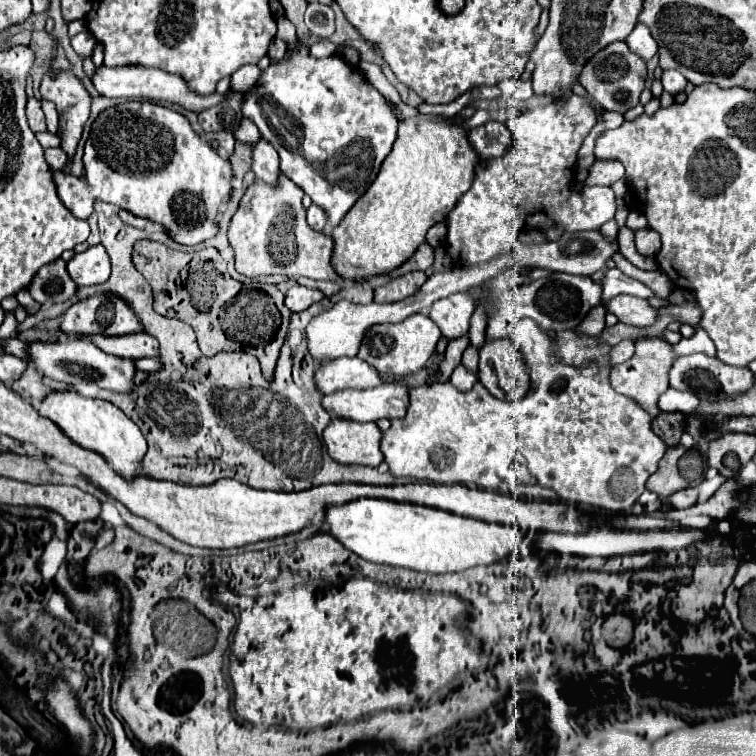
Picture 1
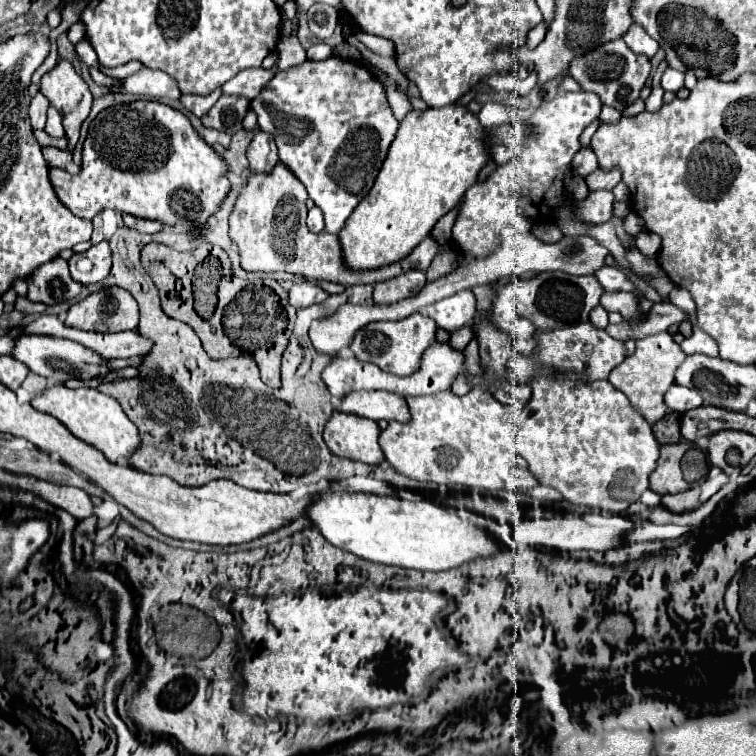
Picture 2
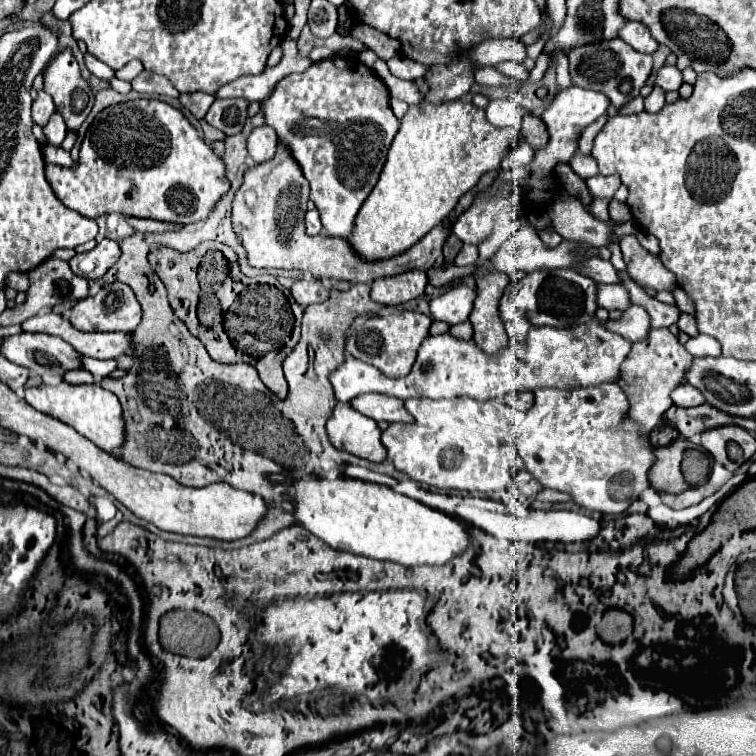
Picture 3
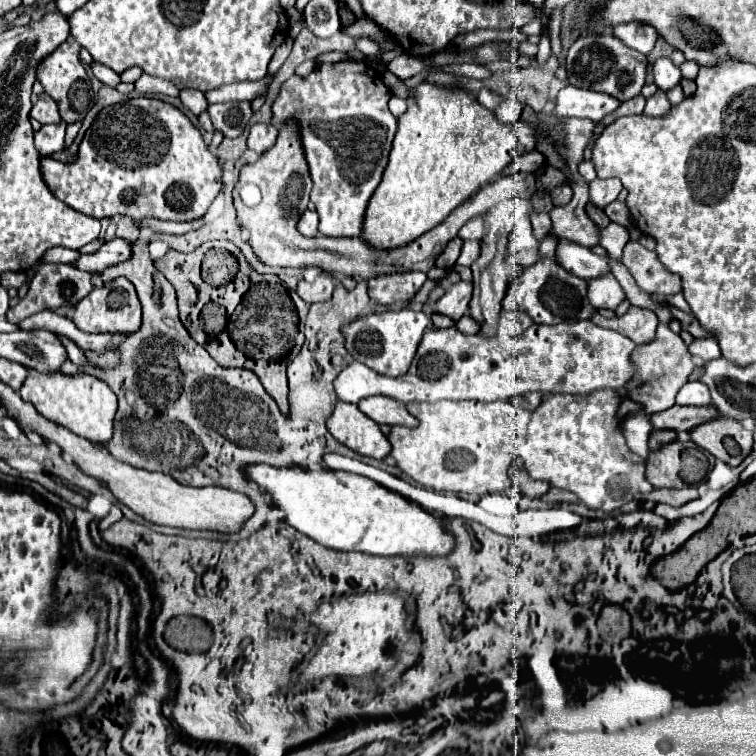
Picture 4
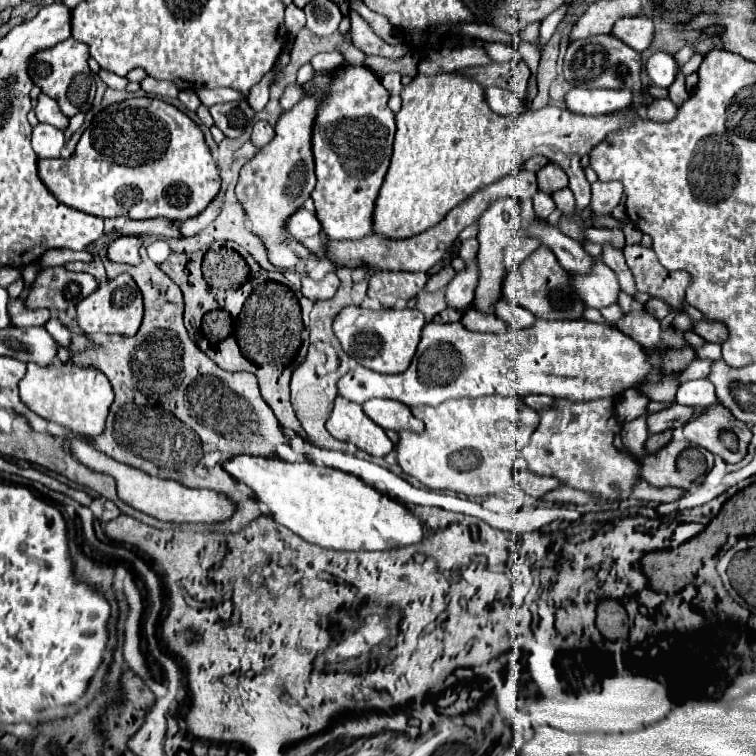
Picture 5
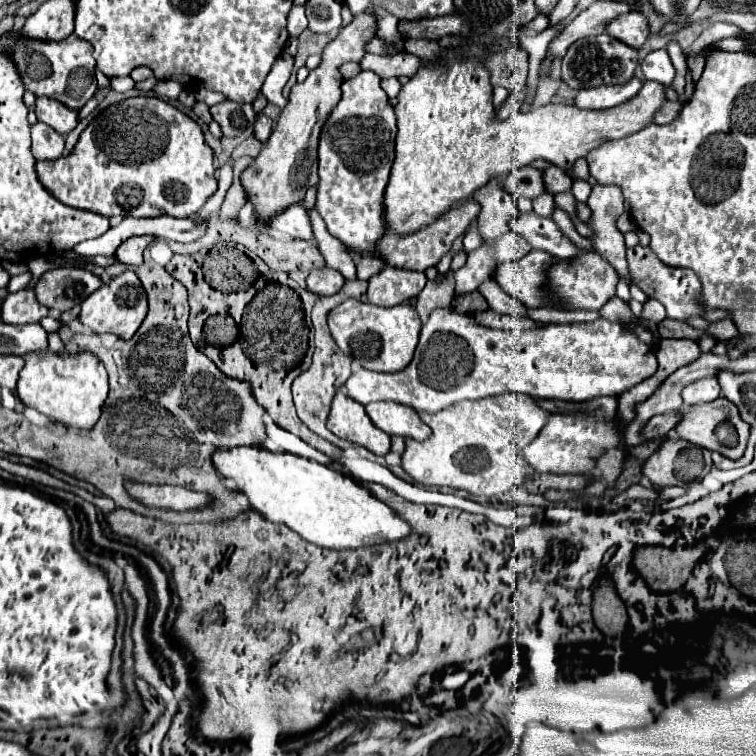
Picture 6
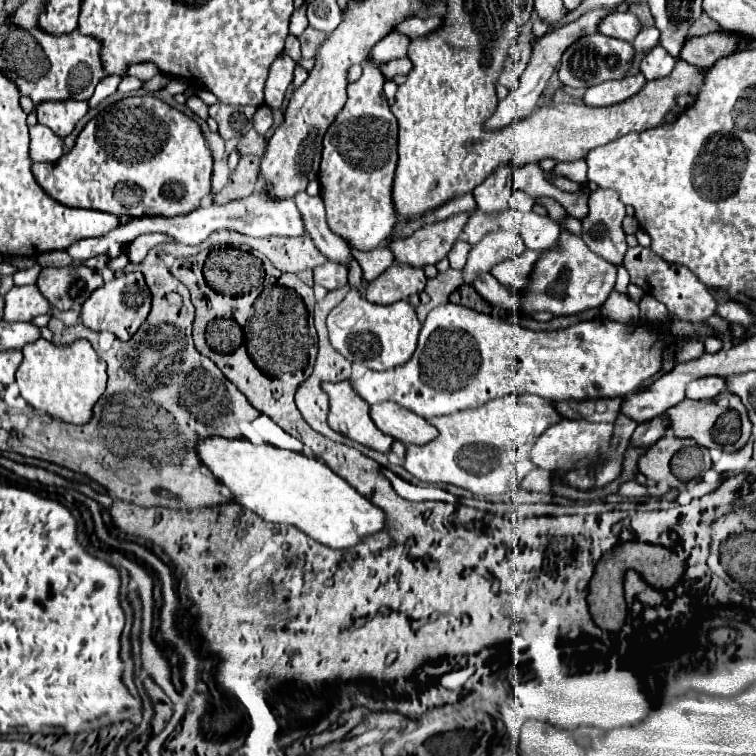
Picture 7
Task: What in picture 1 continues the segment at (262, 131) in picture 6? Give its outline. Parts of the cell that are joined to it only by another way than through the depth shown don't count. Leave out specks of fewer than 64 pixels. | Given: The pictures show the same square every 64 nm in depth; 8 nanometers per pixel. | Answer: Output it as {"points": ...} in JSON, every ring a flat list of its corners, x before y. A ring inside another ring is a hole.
{"points":[[260,138,258,146,252,146,252,172,256,174,256,178,268,184,276,184,276,178,280,174,278,164,280,160,274,146]]}

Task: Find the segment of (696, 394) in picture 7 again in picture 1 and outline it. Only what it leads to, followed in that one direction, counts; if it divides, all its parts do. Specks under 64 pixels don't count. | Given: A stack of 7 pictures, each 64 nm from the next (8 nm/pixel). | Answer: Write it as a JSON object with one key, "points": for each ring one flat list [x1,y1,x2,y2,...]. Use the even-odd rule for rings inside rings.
{"points":[[668,388,658,400,658,408,662,412,690,414,698,408,698,404,700,404,700,398,696,394,690,394,688,390,674,390,674,388]]}

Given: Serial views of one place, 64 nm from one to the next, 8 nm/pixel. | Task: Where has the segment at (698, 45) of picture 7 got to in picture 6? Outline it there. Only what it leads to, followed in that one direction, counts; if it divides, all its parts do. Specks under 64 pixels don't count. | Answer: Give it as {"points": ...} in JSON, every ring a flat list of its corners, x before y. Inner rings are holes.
{"points":[[706,46,704,50,686,56,686,62,688,62,688,68,690,68,690,74,692,74,694,82,700,78,702,70,704,70,704,62,706,62,706,58,708,58,712,52,714,52,714,48,712,48,712,46]]}

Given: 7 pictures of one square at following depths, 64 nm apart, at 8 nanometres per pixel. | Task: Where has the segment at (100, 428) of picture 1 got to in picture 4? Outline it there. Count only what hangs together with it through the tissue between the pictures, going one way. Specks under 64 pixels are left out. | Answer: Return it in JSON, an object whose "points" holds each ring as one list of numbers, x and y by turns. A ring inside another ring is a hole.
{"points":[[30,370,26,382,20,388,20,396,24,402,30,402,44,418,58,422,58,426,66,426,90,442,104,444,112,438,112,418,118,406,116,394,110,390,110,386,106,386,106,382,96,376,84,372,74,376,64,372,38,374,36,370]]}

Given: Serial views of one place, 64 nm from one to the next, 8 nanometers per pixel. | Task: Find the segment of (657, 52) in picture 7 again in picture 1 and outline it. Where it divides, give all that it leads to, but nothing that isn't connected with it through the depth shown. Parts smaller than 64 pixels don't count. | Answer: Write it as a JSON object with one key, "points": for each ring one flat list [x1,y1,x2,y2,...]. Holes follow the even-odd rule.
{"points":[[664,70,662,74,662,86,670,94,678,94,686,88,686,78,678,70]]}

